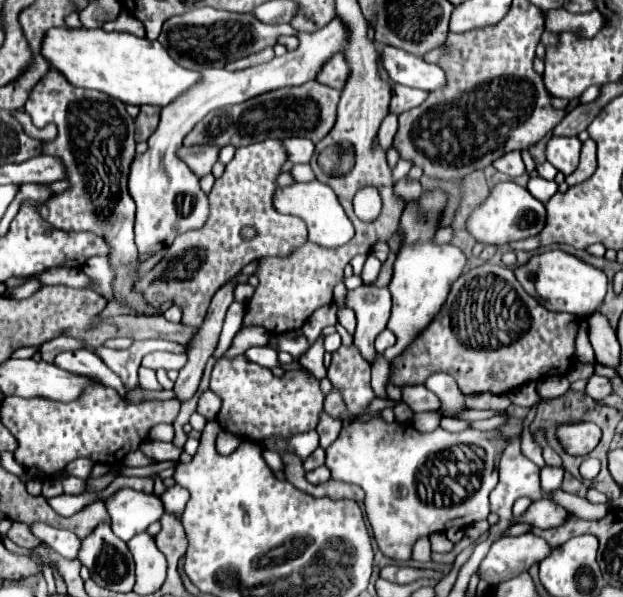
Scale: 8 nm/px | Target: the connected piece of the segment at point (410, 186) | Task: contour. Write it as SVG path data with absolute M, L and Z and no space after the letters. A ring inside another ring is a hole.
M404 177L404 179L400 179L400 181L396 183L396 195L400 195L404 201L416 199L420 193L422 193L420 181L412 181L412 179Z

